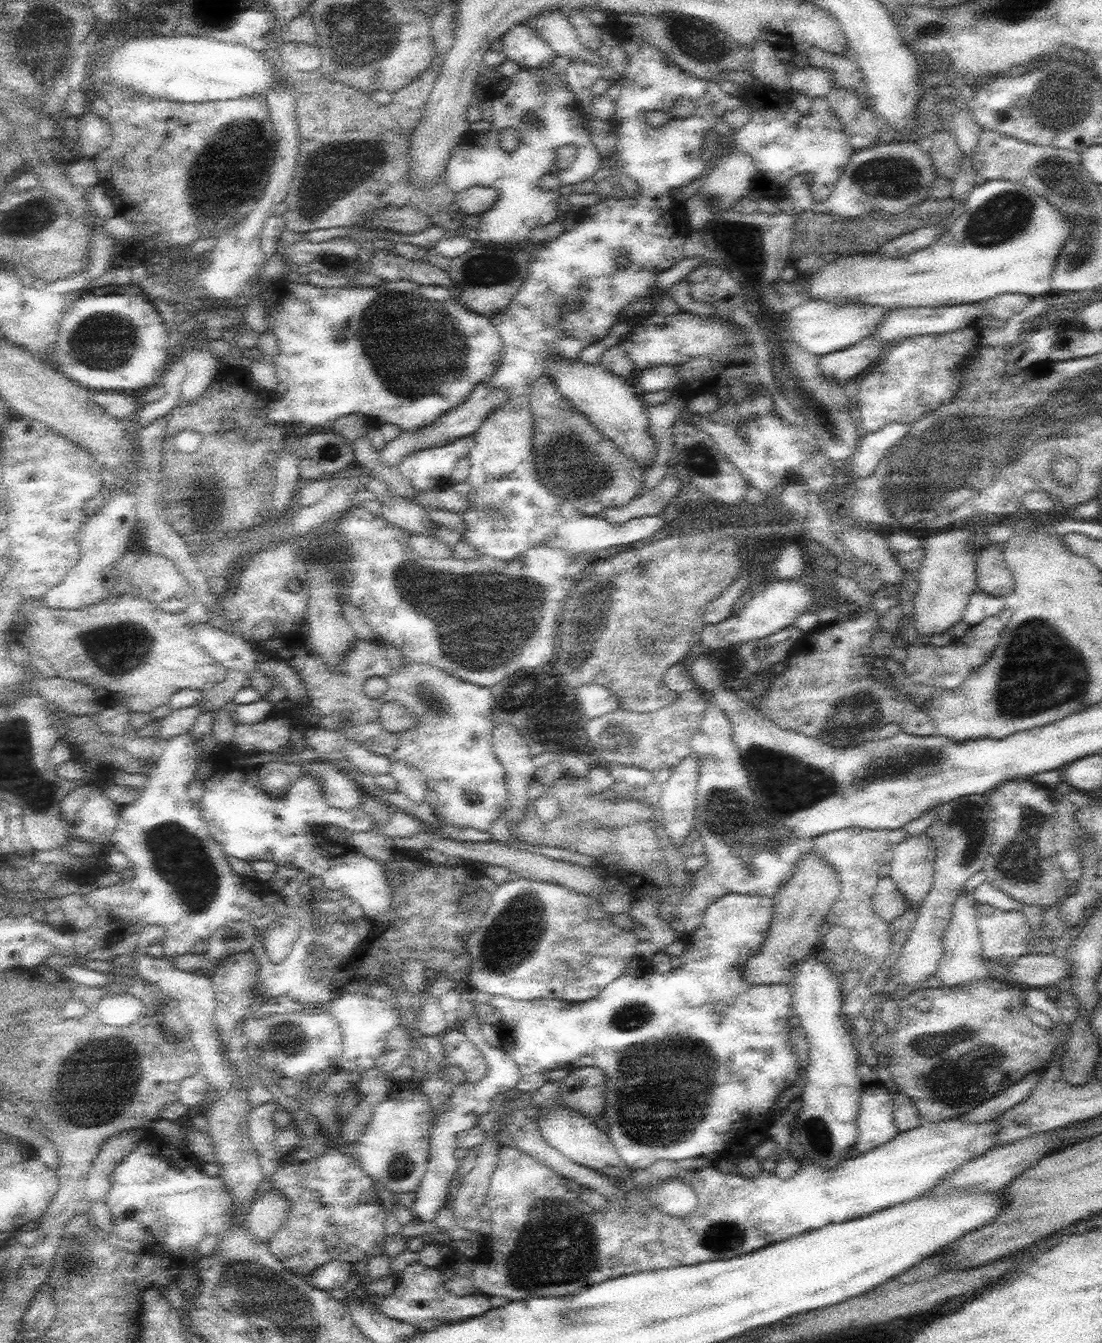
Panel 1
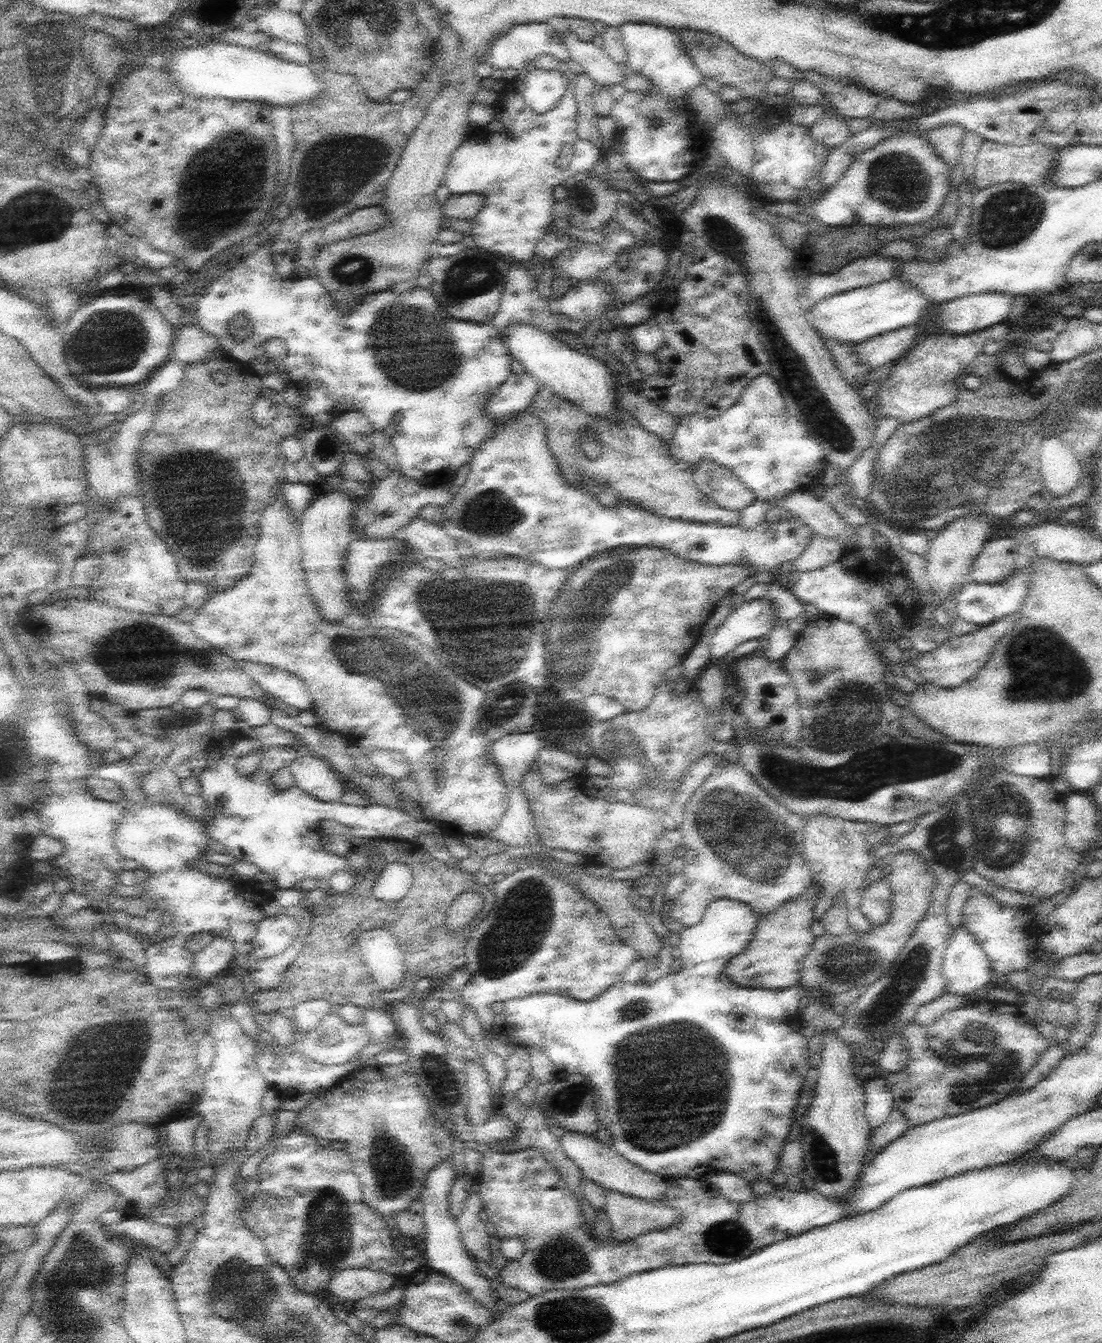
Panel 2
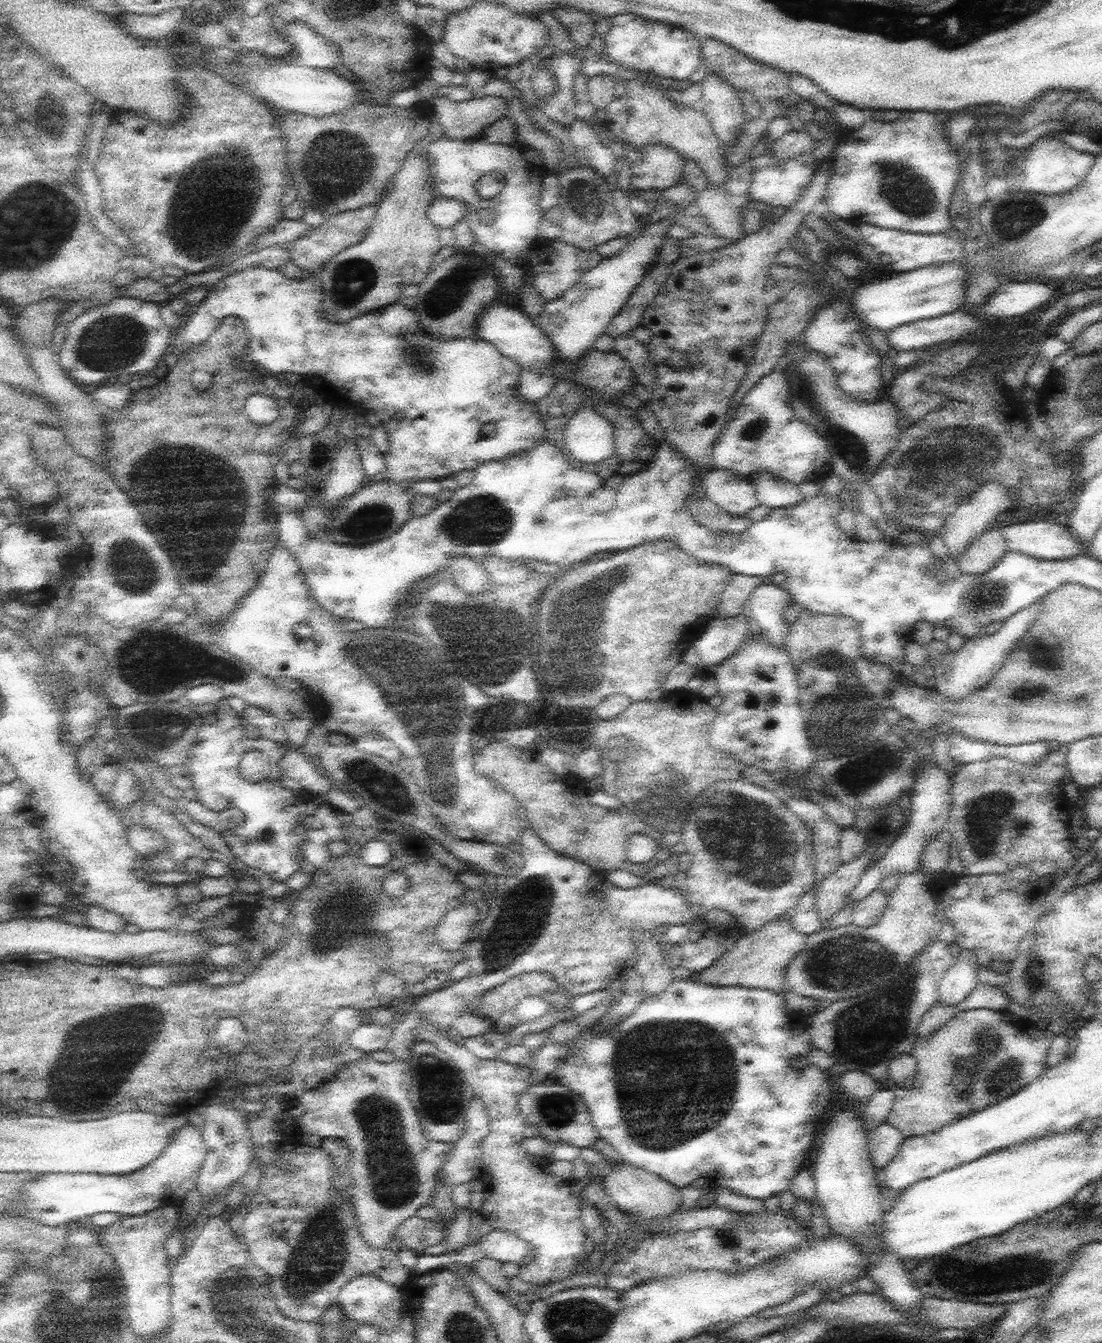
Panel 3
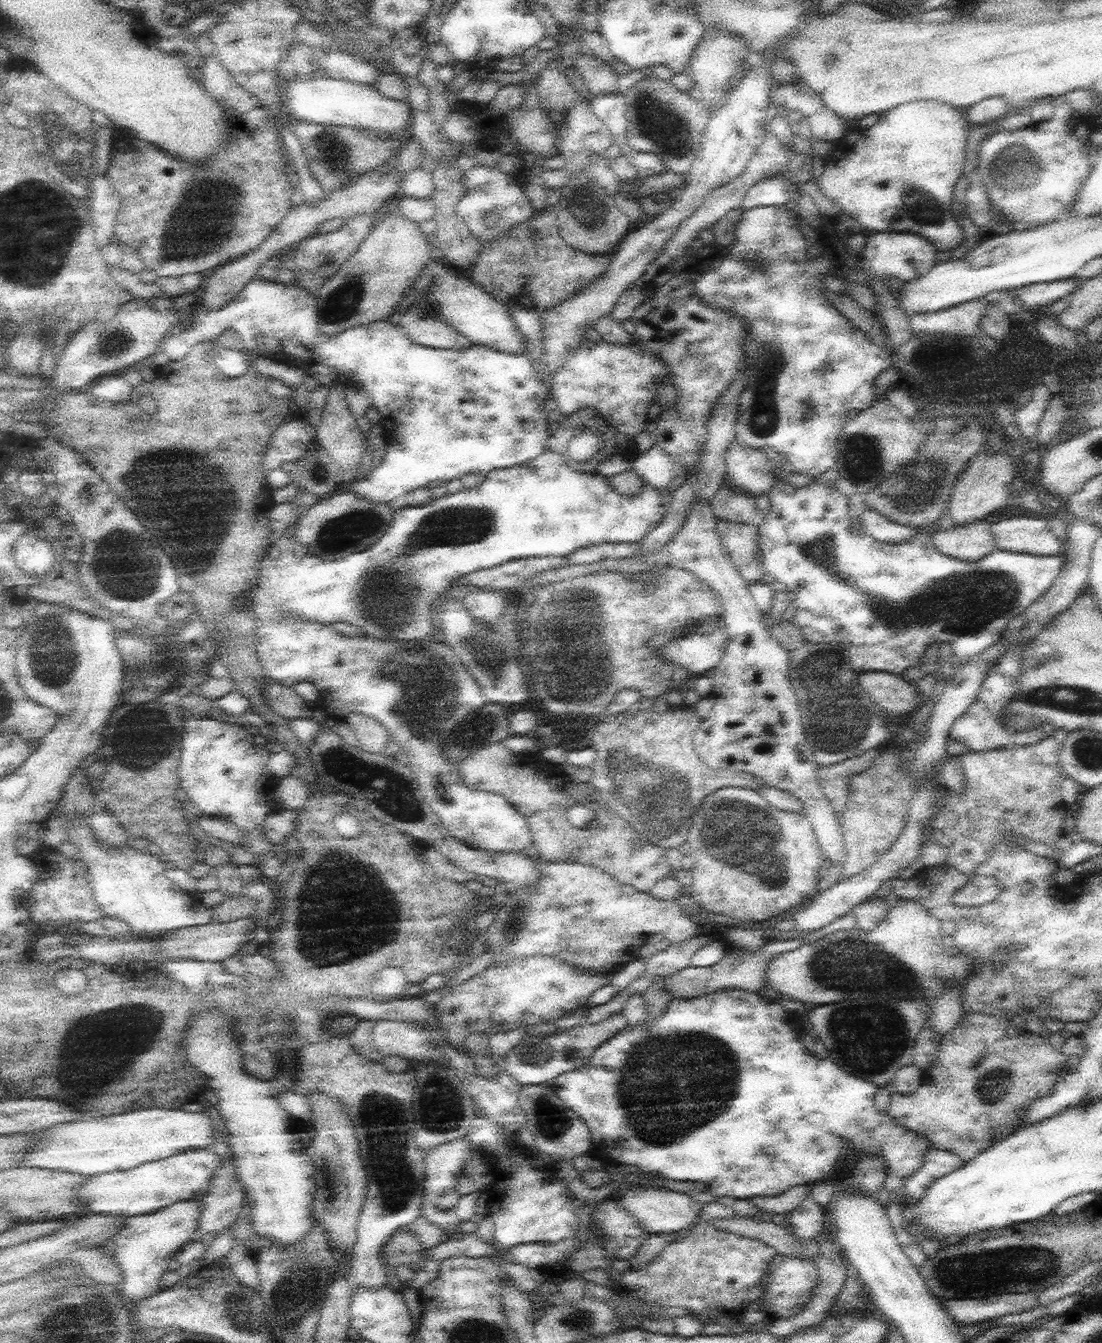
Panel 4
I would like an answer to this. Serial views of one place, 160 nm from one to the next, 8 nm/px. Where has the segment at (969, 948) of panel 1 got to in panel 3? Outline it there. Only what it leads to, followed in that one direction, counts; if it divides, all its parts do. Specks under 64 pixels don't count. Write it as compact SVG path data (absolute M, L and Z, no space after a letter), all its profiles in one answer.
M963 949L954 955L956 963L946 971L943 980L939 984L938 1002L942 1006L956 1006L972 995L975 989L981 989L978 980L977 962L973 951Z

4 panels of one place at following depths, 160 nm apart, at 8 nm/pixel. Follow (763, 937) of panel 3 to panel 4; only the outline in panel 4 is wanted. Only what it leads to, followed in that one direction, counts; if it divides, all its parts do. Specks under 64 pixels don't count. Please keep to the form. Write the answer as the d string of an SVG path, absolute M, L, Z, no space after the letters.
M802 937L793 940L769 939L768 942L757 950L752 950L748 955L728 955L724 956L720 963L710 967L688 966L682 971L670 974L665 981L666 991L672 999L690 999L700 997L725 989L741 989L749 992L758 992L767 988L766 970L778 954L786 954L790 950L797 950L804 945Z

